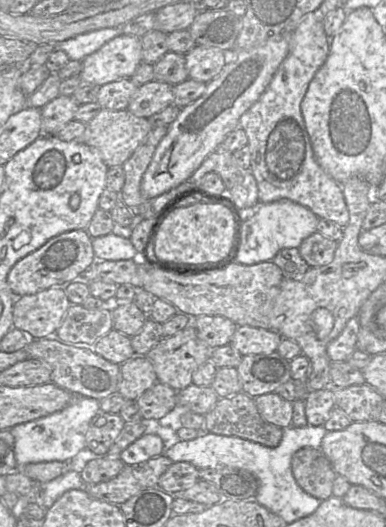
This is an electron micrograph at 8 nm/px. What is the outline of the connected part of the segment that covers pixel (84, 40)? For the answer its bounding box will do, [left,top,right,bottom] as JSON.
[56,27,121,61]

